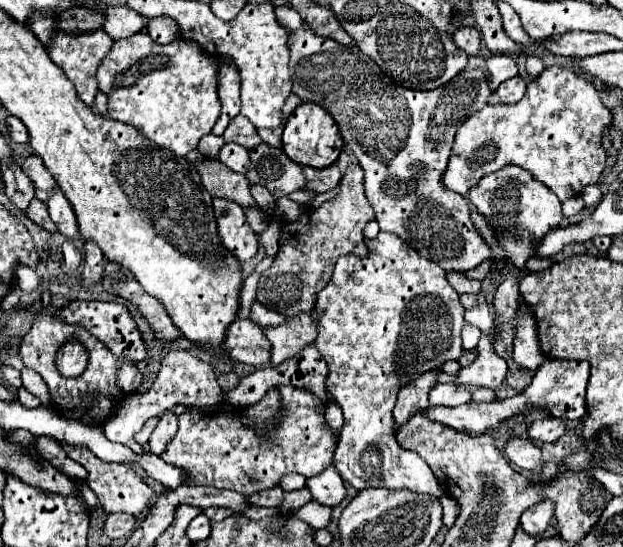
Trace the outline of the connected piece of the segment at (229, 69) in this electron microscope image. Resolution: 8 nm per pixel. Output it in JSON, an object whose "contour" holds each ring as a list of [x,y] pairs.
{"contour":[[[223,61],[219,67],[219,99],[223,105],[223,113],[212,129],[214,135],[223,135],[231,121],[239,113],[241,101],[239,101],[239,73],[235,65],[229,61]]]}

